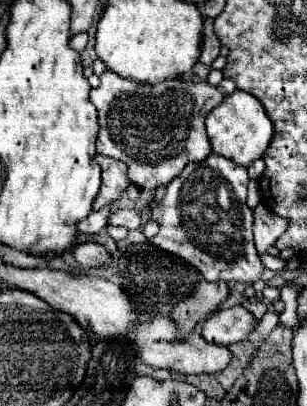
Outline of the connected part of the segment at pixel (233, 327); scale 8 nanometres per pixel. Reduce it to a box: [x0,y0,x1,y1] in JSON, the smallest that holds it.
[202,306,256,346]

